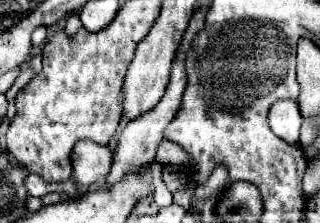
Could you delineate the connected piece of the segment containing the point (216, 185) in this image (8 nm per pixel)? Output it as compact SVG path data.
M217 166L217 168L219 170L213 170L209 180L195 190L195 196L193 196L195 200L203 200L203 198L211 196L213 192L219 192L225 186L225 182L227 182L227 166Z

